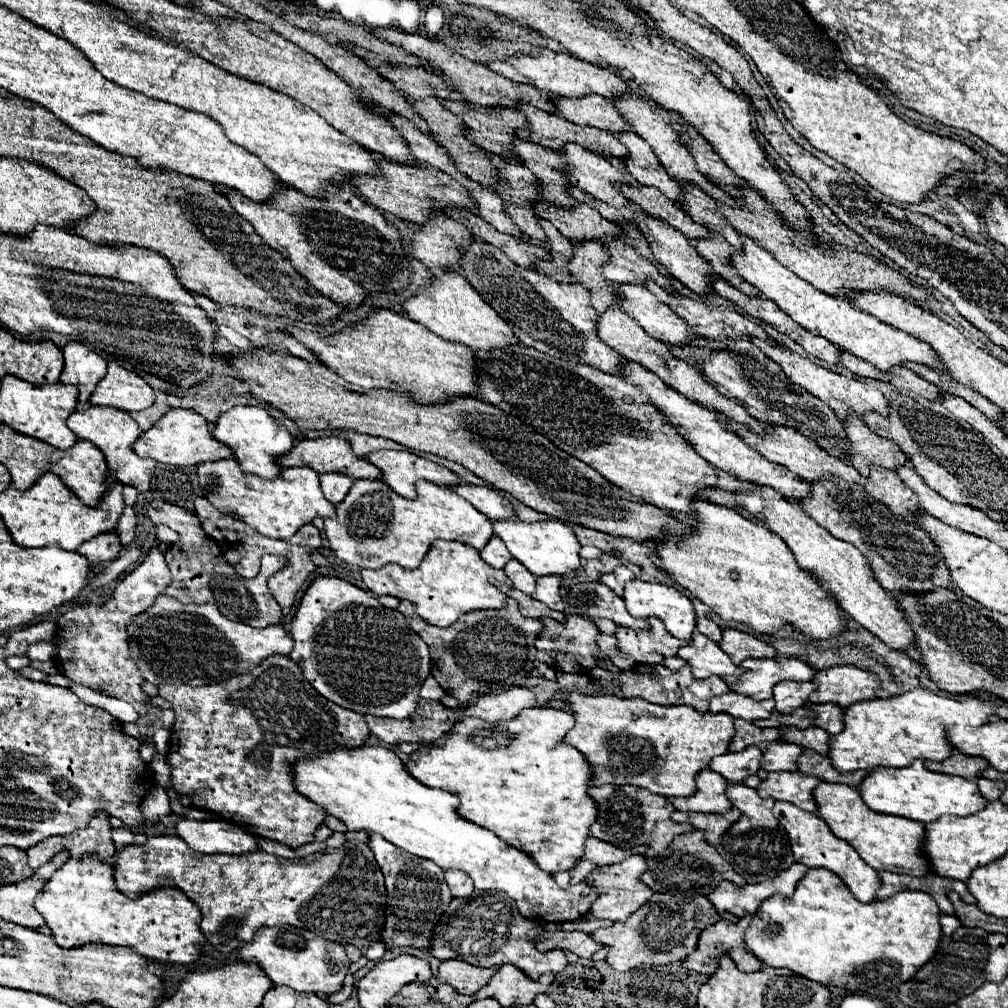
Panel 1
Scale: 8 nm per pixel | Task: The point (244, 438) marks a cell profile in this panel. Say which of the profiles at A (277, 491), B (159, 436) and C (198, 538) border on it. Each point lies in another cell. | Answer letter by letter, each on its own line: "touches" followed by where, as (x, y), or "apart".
A: touches (254, 474)
B: touches (221, 442)
C: apart

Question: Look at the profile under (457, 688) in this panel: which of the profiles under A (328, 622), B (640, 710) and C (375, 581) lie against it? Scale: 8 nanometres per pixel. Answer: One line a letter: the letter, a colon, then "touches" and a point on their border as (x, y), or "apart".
A: touches (418, 635)
B: apart
C: touches (452, 622)

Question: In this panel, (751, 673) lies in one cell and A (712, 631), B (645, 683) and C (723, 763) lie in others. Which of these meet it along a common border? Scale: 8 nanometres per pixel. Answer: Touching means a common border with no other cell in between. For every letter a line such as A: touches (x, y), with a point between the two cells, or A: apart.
A: apart
B: touches (727, 684)
C: apart

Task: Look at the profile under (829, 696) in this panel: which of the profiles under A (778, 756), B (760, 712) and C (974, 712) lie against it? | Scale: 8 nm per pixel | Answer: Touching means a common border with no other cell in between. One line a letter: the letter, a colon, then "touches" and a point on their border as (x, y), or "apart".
A: apart
B: apart
C: touches (857, 701)

